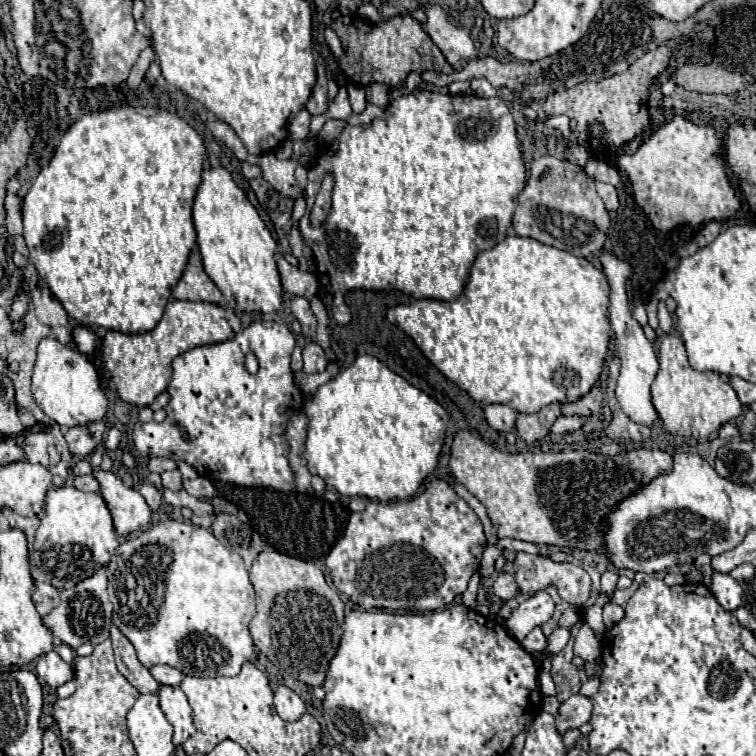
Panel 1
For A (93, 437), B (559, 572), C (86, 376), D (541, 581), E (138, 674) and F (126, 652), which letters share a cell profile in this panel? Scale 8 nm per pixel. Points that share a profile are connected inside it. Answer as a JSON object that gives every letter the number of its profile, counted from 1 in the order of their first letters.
{"A":1,"B":2,"C":3,"D":2,"E":4,"F":4}

